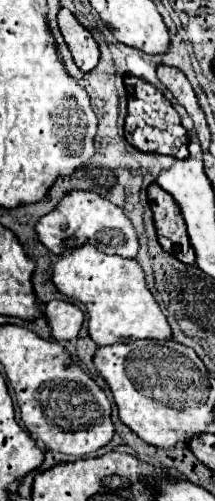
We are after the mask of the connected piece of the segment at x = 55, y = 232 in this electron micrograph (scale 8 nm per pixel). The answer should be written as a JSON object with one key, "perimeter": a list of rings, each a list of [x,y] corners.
{"perimeter":[[[72,191],[68,193],[62,203],[48,215],[44,215],[36,225],[40,241],[54,253],[60,255],[64,249],[74,249],[82,245],[96,245],[102,247],[108,255],[122,255],[128,259],[136,259],[140,243],[138,235],[132,227],[132,221],[124,215],[120,207],[94,195],[94,191]]]}

